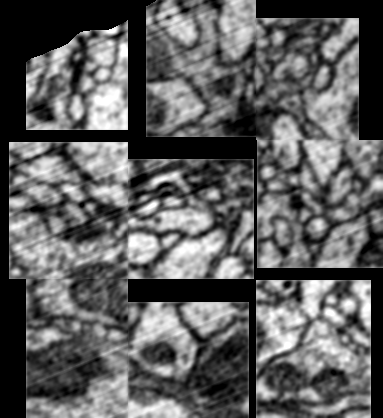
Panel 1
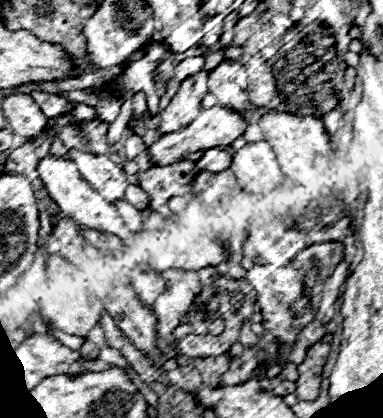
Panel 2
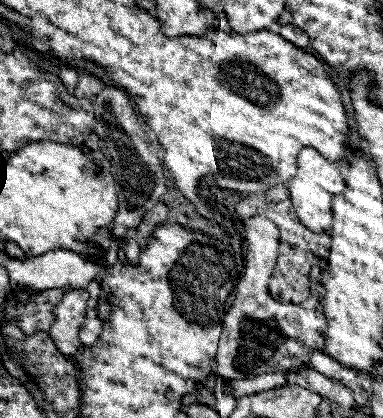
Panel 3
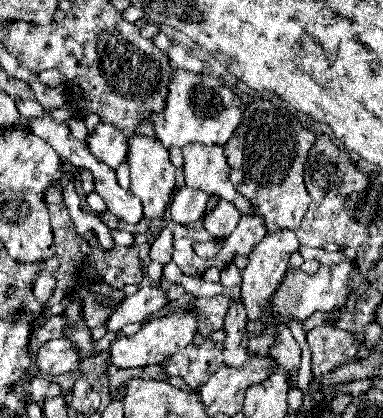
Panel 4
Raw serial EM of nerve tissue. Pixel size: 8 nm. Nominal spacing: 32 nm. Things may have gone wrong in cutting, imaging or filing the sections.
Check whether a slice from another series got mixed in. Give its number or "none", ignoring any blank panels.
3

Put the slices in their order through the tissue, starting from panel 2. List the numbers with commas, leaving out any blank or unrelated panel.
2, 1, 4

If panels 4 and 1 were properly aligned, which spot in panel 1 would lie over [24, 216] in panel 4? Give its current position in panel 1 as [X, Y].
[156, 113]

